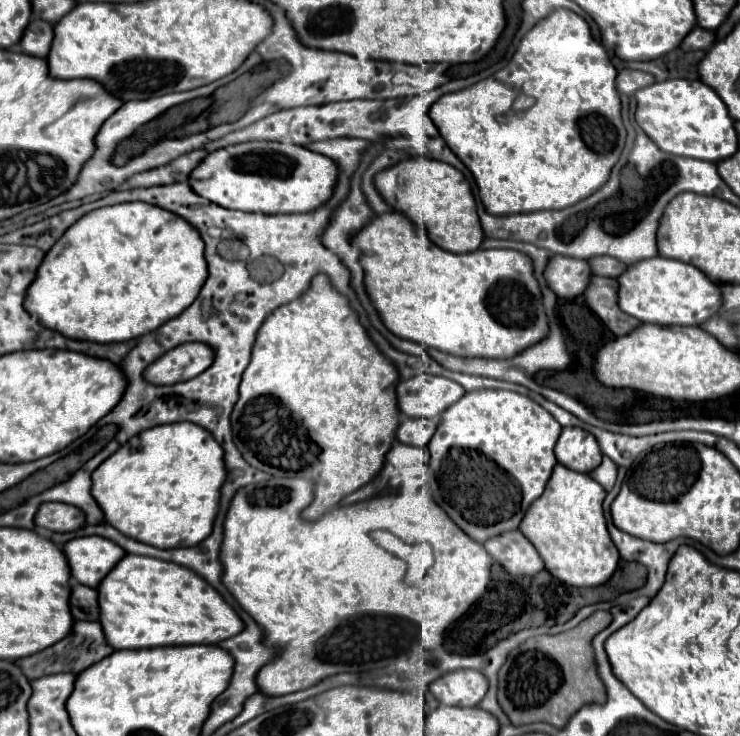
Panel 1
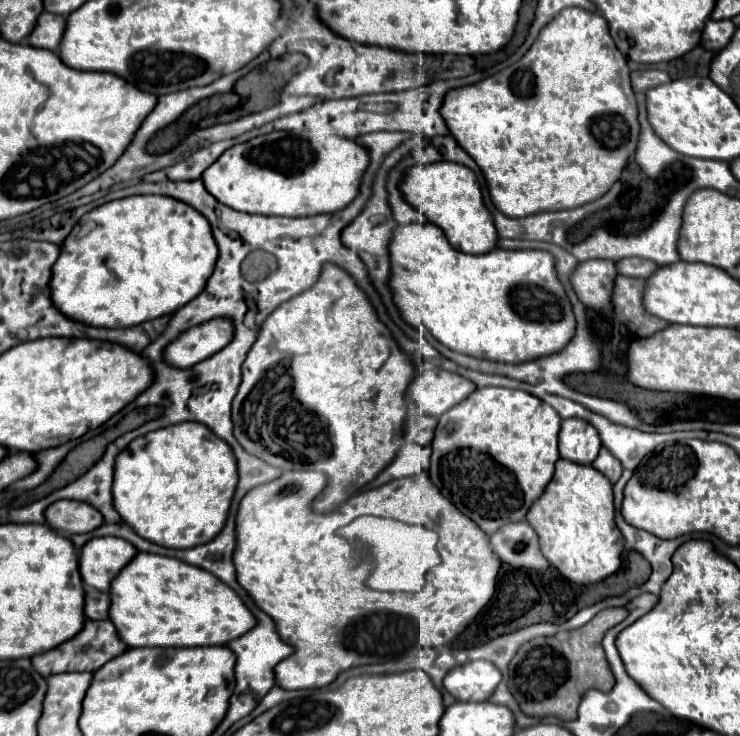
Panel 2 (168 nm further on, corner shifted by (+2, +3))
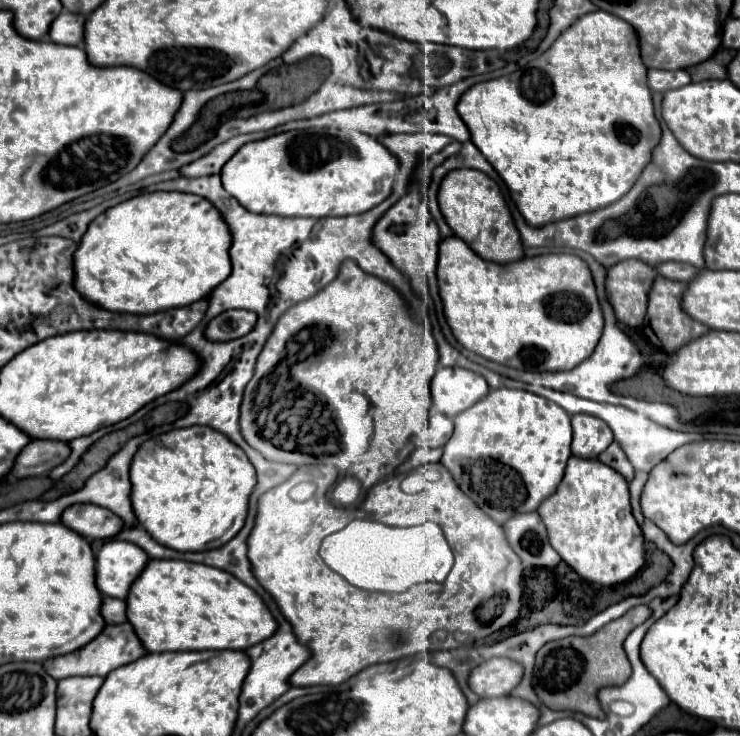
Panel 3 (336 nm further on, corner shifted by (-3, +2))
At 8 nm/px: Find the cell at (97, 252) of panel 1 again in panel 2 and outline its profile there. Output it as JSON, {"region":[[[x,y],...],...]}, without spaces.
{"region":[[[128,196],[106,202],[80,218],[60,246],[58,262],[52,266],[50,298],[64,316],[94,328],[130,328],[146,320],[168,316],[196,298],[218,258],[208,220],[168,196]]]}

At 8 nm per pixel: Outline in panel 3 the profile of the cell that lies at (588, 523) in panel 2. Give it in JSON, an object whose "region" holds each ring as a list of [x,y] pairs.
{"region":[[[573,455],[557,489],[557,493],[541,503],[539,515],[561,559],[591,583],[617,585],[631,579],[645,565],[645,539],[631,511],[625,477],[597,459]]]}

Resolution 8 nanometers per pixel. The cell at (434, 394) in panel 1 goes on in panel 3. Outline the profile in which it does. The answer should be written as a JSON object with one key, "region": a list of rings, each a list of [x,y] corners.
{"region":[[[439,367],[433,383],[433,407],[453,419],[469,405],[477,403],[489,393],[487,381],[463,367]]]}

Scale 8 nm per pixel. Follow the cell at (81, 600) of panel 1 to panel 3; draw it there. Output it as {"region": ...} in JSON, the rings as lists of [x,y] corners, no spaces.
{"region":[[[105,597],[103,605],[101,605],[101,615],[105,617],[105,621],[109,625],[113,623],[125,623],[127,621],[127,603],[123,599],[113,599],[113,597]]]}

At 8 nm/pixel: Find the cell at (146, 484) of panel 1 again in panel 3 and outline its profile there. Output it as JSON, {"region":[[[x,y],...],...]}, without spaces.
{"region":[[[193,425],[145,441],[131,463],[131,483],[131,501],[139,523],[157,543],[185,553],[217,549],[241,531],[247,519],[249,497],[255,489],[257,475],[245,451],[231,439],[209,427]]]}

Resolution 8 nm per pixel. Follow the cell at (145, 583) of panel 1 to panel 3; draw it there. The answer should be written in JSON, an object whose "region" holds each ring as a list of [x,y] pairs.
{"region":[[[151,559],[139,579],[131,585],[127,595],[127,621],[137,627],[137,635],[145,643],[145,649],[151,653],[161,651],[207,651],[207,649],[249,649],[265,639],[269,639],[277,621],[263,603],[263,599],[245,583],[229,575],[227,571],[219,571],[217,567],[209,567],[203,563],[189,561],[167,561],[167,559]]]}

